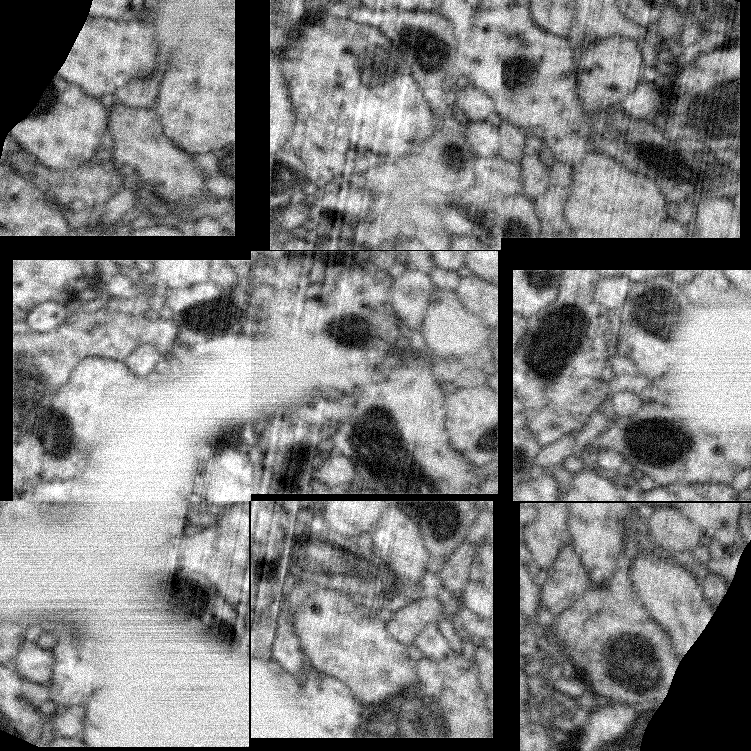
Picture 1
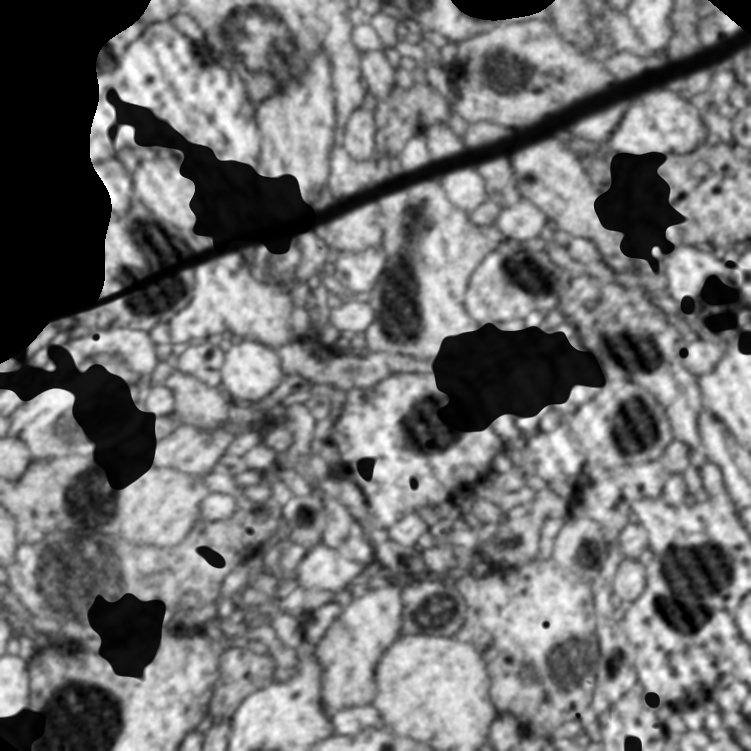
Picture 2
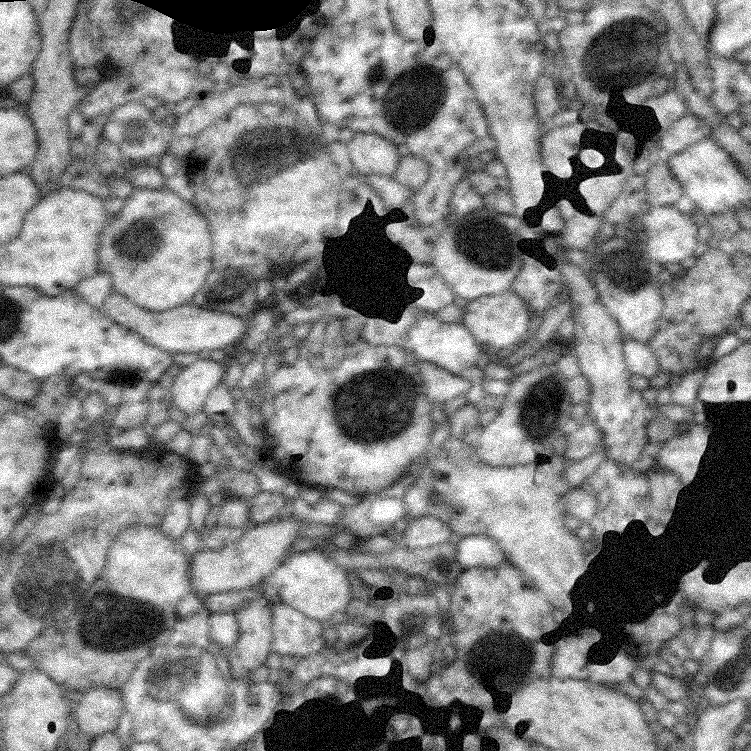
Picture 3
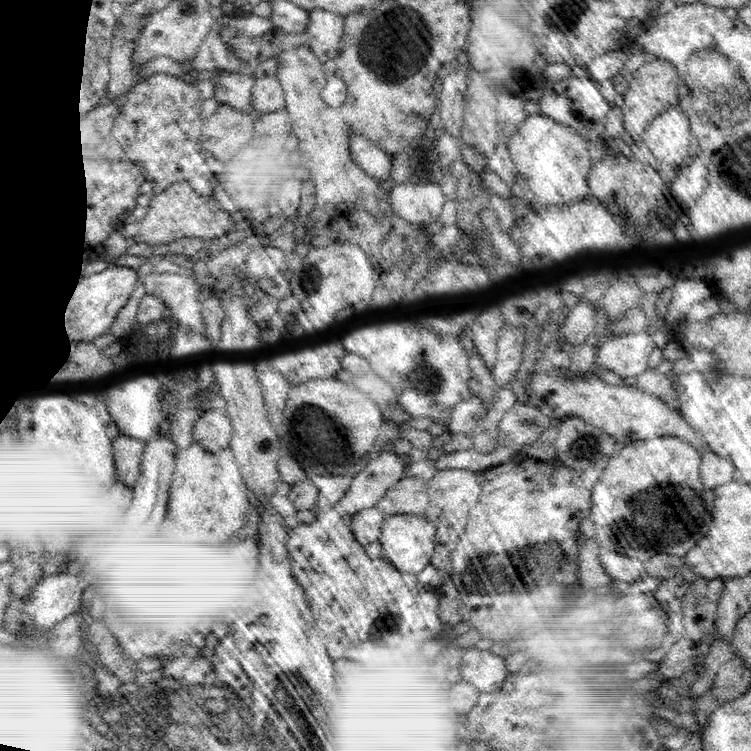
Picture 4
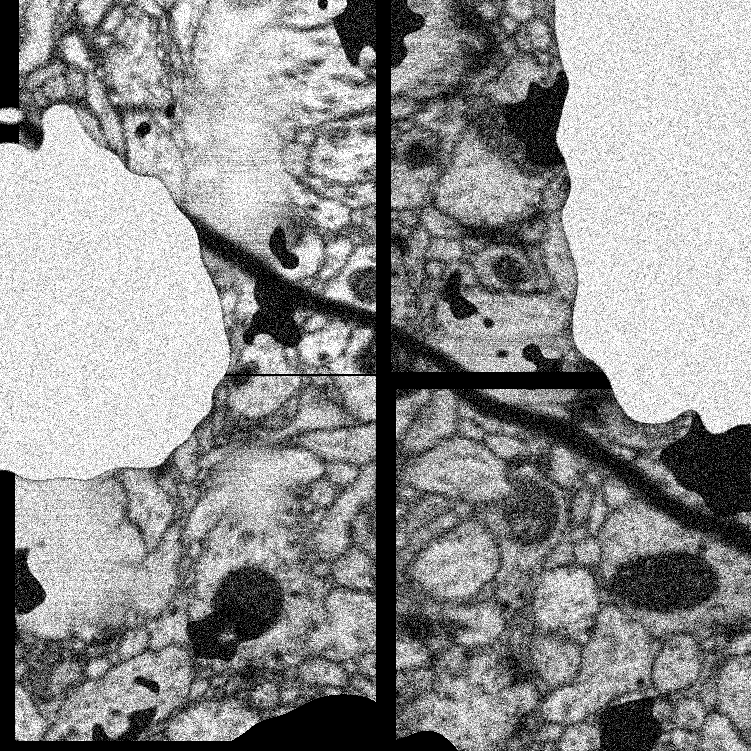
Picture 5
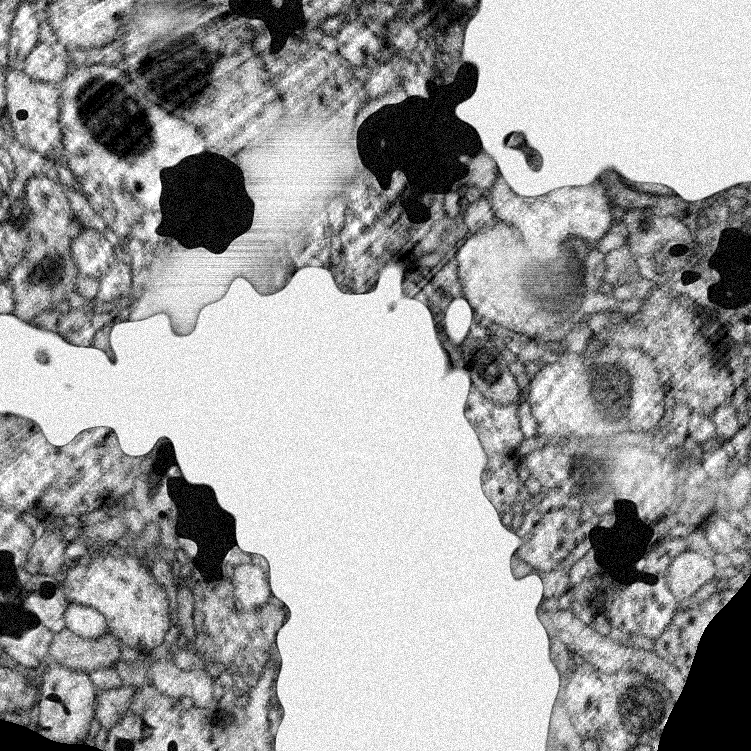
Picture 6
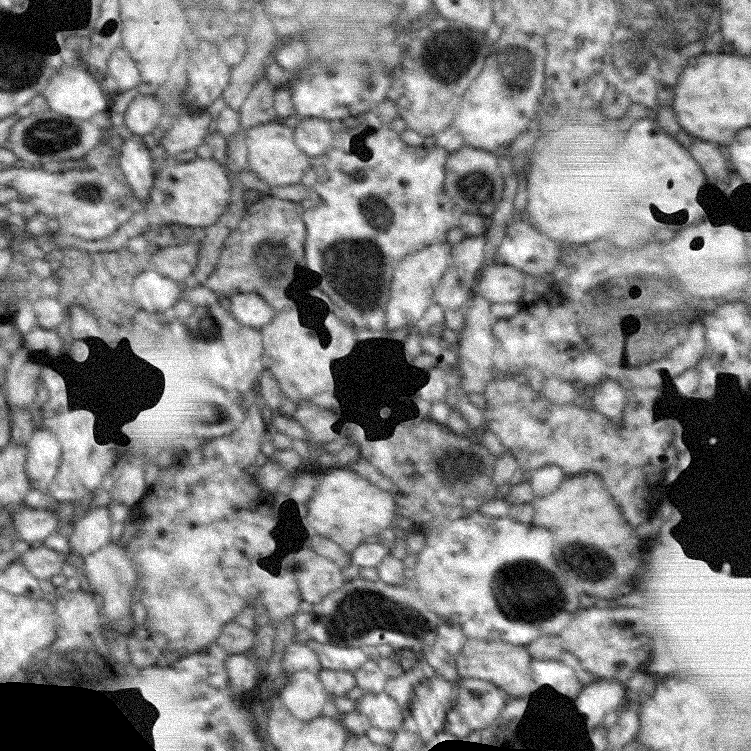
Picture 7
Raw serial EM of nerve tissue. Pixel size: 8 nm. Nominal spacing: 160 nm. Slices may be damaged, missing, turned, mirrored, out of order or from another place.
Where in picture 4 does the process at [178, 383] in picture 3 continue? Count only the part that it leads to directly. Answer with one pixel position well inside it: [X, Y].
[629, 356]

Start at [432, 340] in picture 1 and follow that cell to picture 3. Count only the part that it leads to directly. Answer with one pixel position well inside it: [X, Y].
[450, 346]

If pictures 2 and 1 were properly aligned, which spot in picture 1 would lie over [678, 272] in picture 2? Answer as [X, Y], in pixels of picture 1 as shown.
[640, 373]

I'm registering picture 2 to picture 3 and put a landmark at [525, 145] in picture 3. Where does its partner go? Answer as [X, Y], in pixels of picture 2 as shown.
[739, 455]

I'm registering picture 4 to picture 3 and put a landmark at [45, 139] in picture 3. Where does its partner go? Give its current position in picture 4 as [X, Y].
[731, 637]

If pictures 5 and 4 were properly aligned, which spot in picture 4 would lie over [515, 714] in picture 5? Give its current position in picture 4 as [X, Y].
[623, 9]

